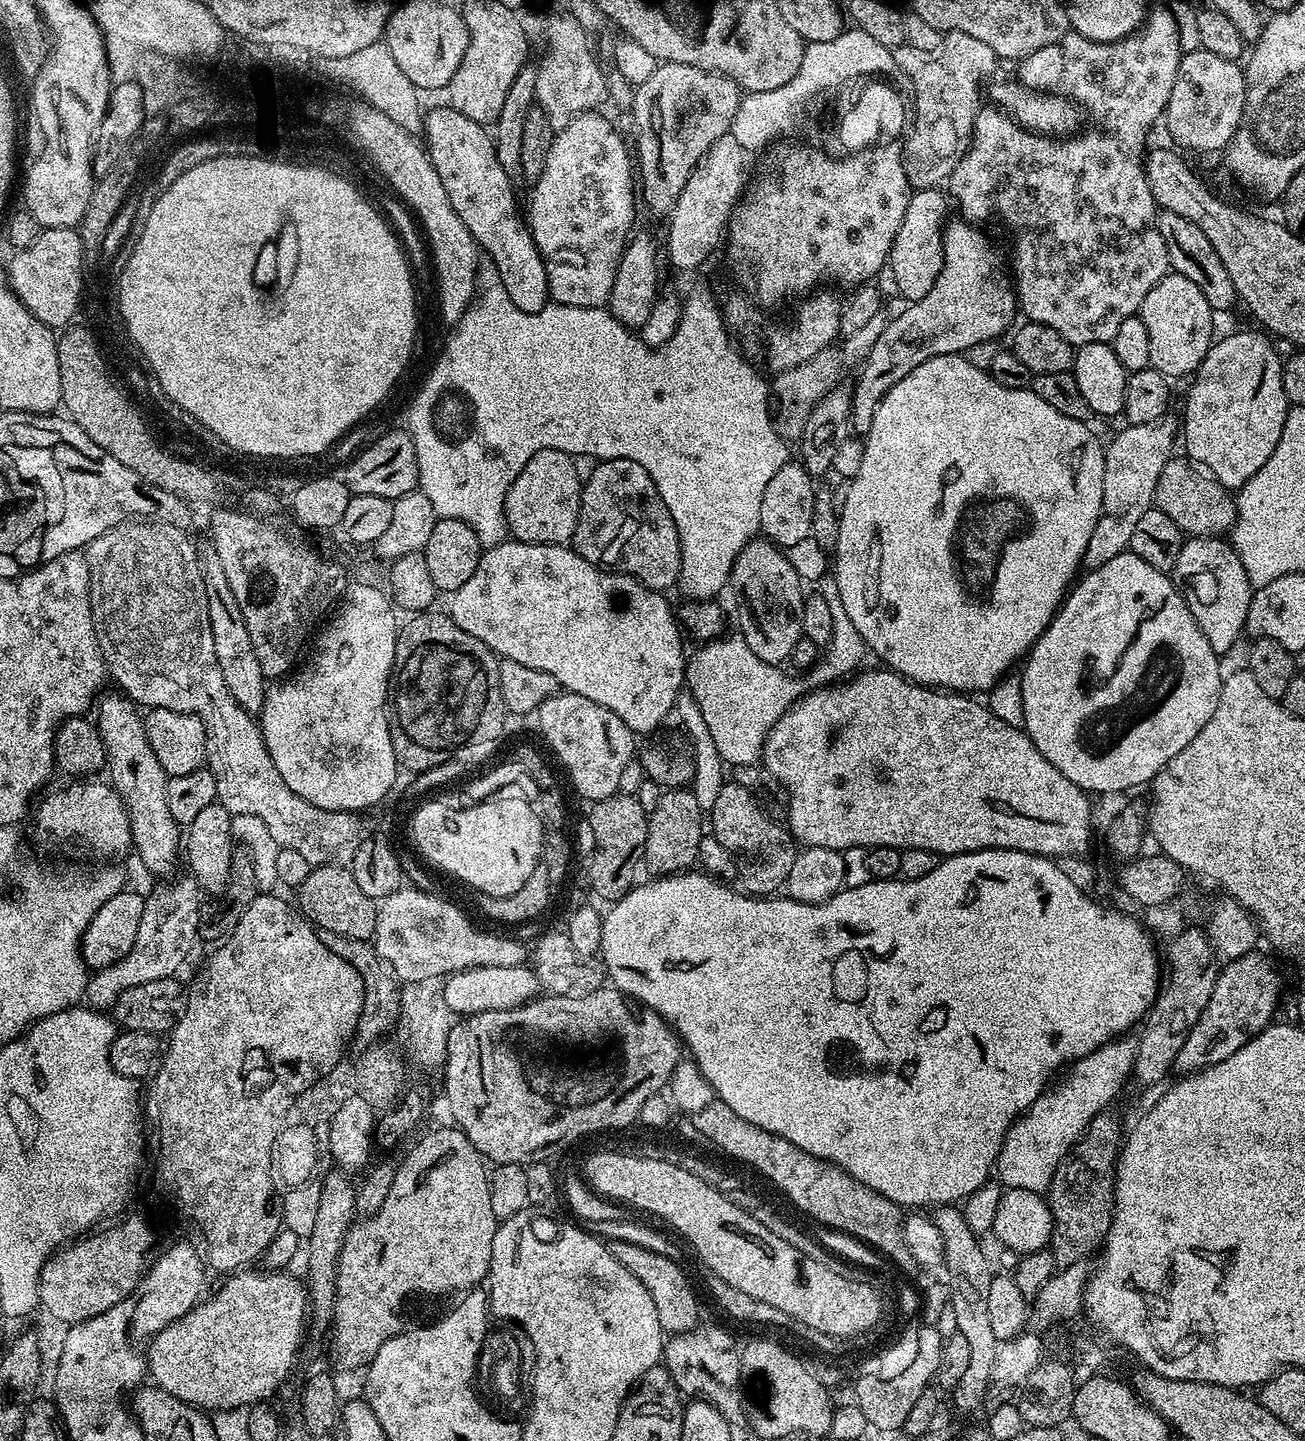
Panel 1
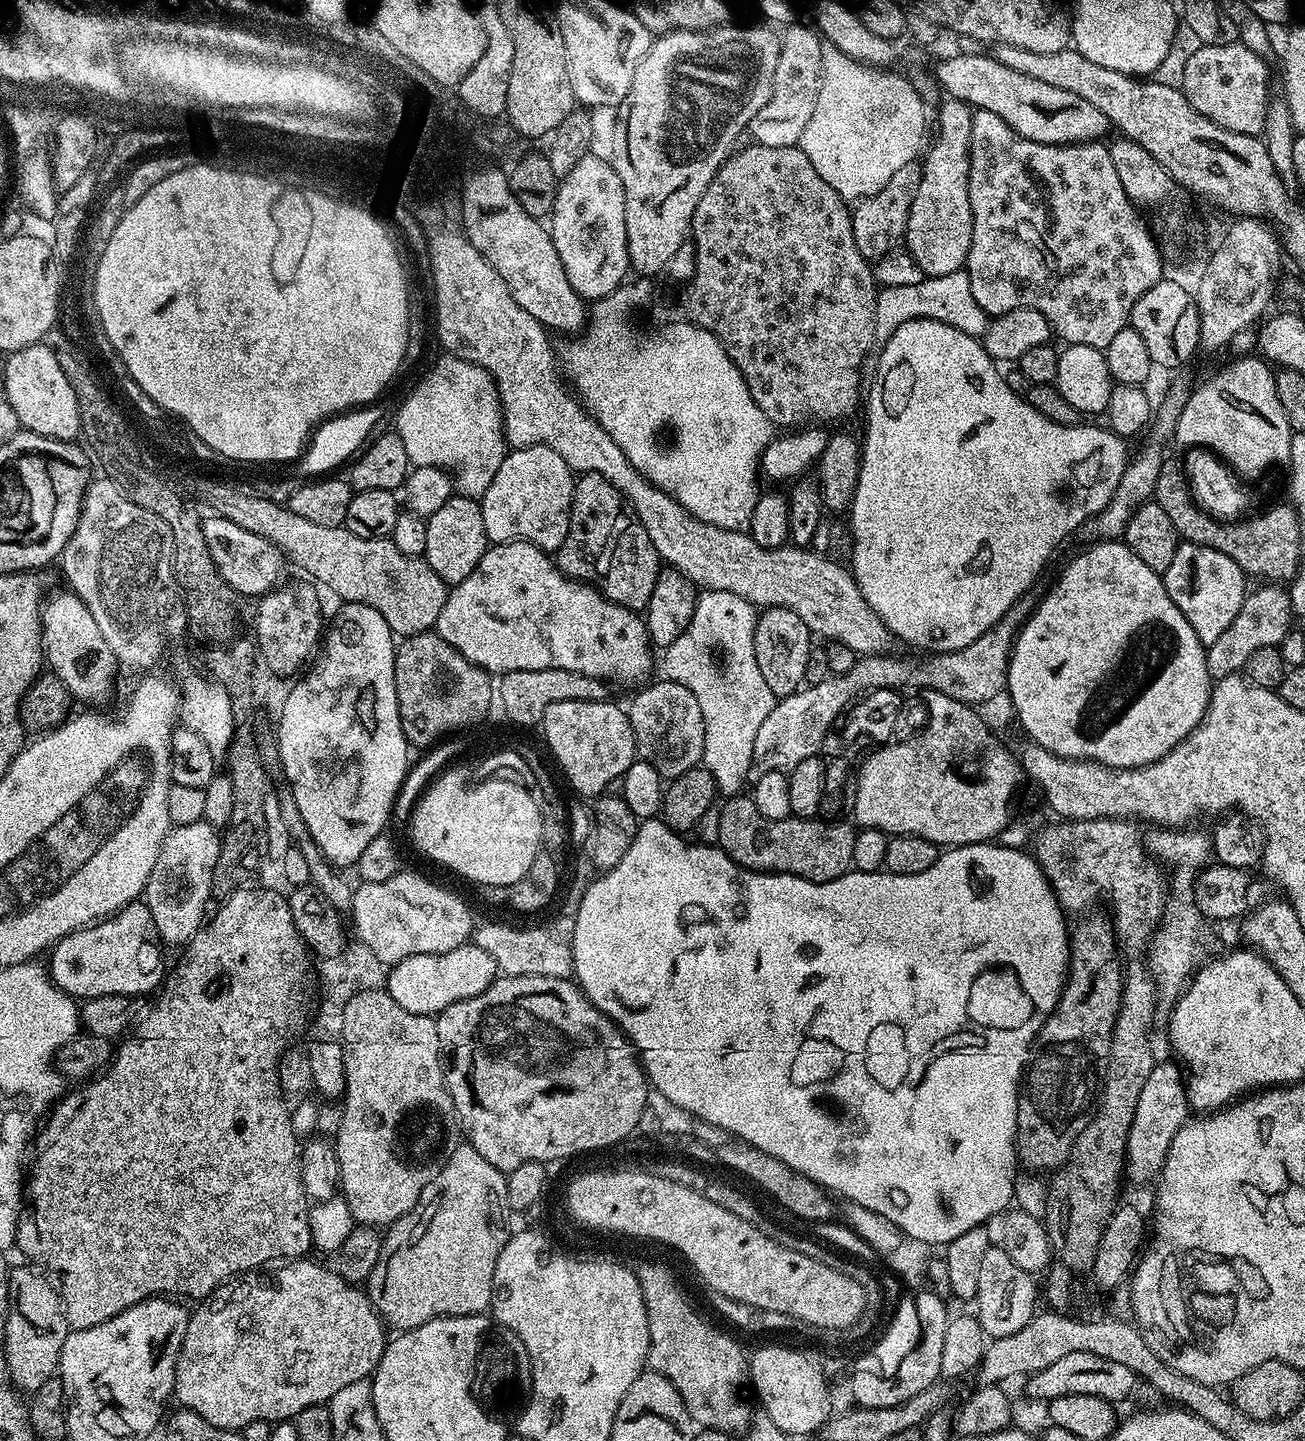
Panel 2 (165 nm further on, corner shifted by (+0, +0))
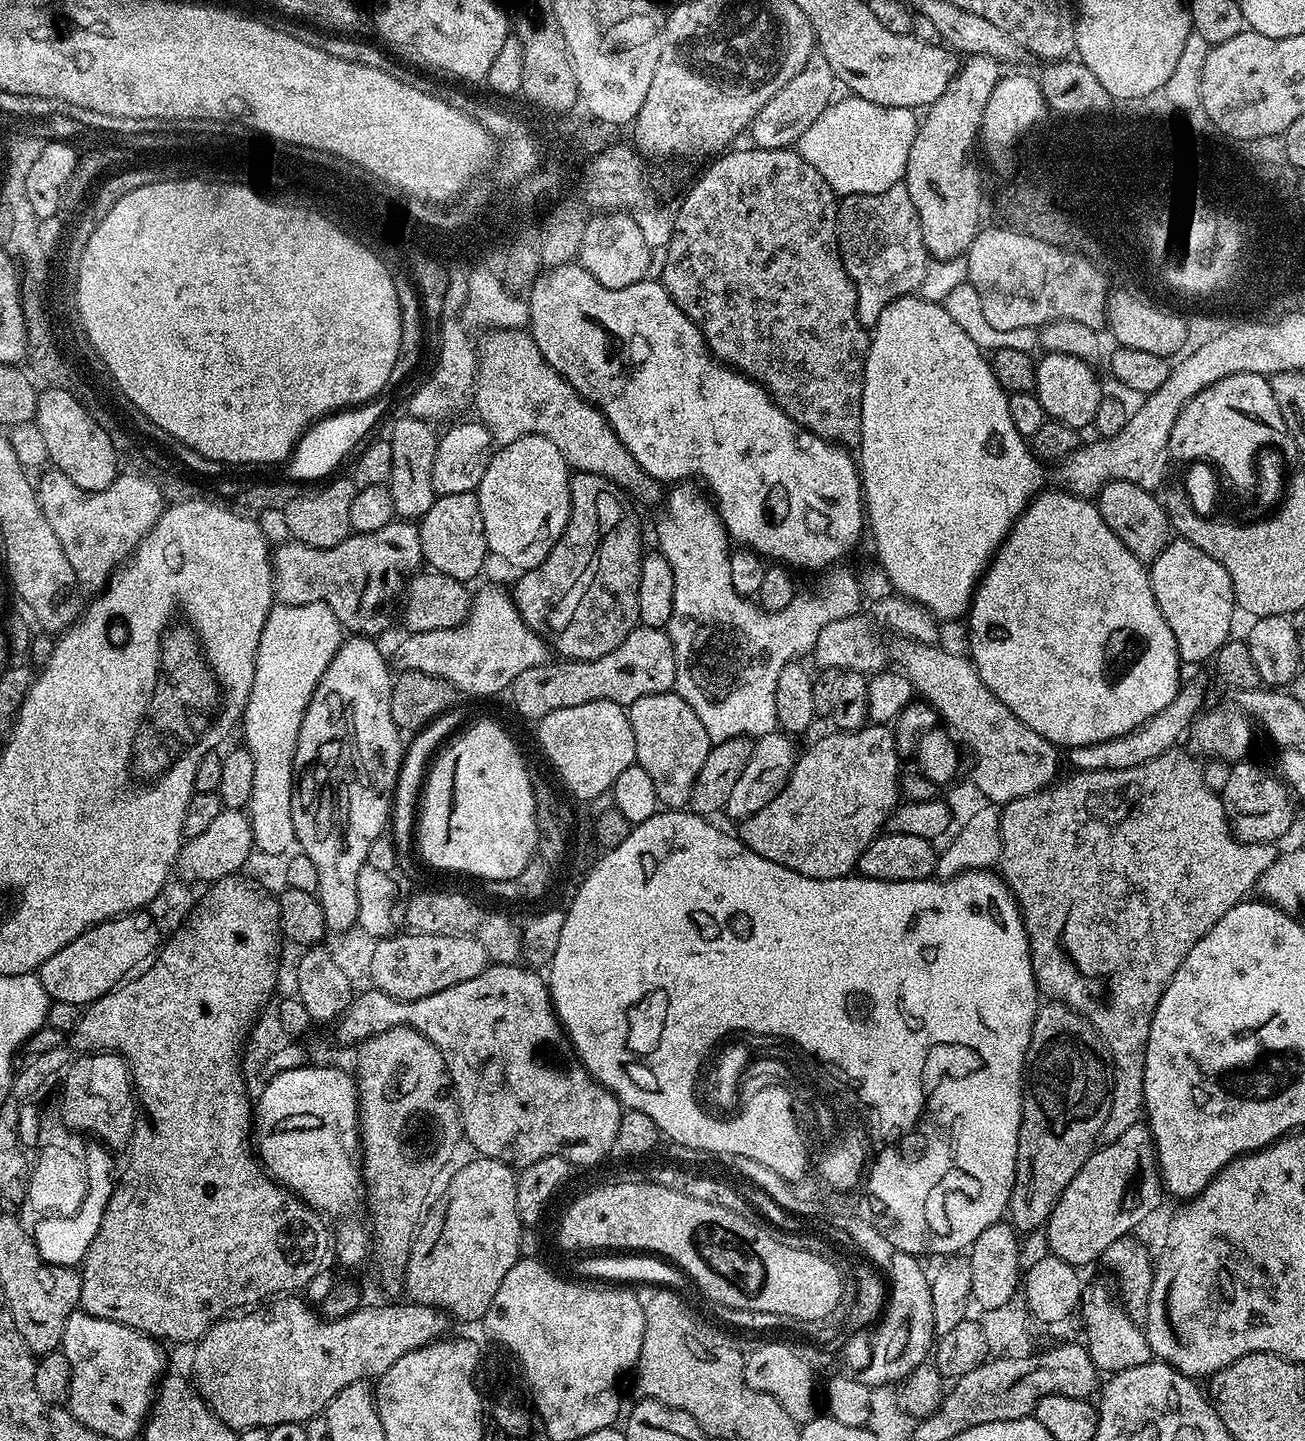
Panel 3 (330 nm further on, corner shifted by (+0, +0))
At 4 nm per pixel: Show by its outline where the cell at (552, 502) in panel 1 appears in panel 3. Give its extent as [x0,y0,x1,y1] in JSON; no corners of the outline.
[475,436,572,570]

